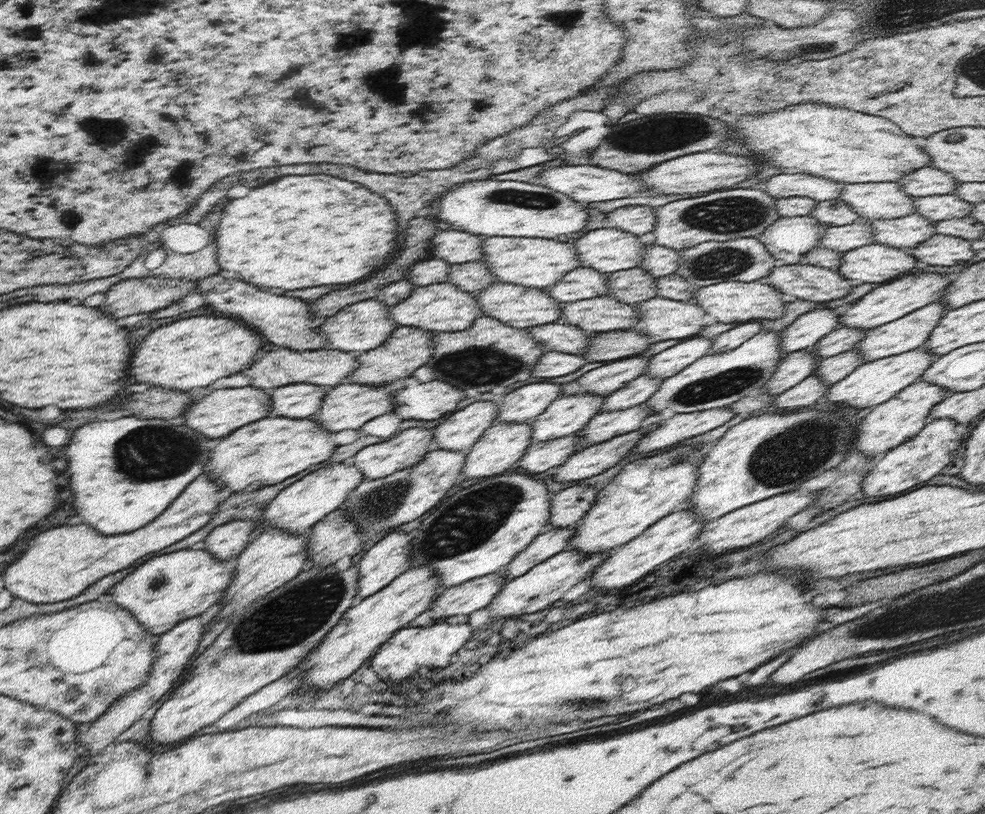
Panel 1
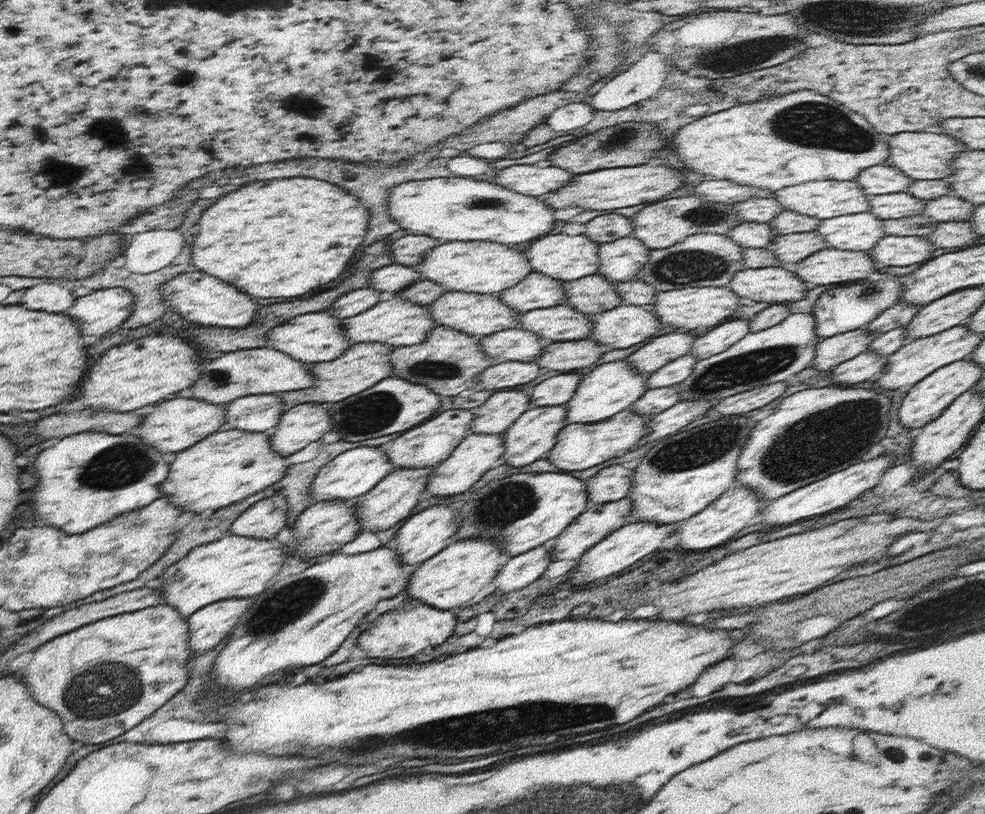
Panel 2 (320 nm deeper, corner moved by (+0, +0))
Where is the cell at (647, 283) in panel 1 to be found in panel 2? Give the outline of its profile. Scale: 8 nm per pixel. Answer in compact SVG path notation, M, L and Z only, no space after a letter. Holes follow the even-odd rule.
M596 272L578 280L563 281L567 304L582 314L595 316L622 304L616 283Z

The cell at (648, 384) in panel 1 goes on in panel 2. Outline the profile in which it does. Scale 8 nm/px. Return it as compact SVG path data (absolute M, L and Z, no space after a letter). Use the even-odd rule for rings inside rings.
M686 353L680 358L672 360L662 368L650 373L648 381L646 381L646 390L666 388L682 383L692 374L697 361L697 358L692 353Z

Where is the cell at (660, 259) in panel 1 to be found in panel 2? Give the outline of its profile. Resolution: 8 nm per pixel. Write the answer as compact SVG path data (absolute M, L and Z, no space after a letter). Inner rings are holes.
M630 233L624 238L599 246L597 272L614 283L637 278L643 264L649 259L651 249Z

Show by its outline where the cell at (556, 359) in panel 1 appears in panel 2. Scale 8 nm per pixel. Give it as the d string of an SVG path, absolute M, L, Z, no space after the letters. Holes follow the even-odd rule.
M504 361L482 371L478 383L485 390L512 389L513 386L530 383L542 372L537 361Z

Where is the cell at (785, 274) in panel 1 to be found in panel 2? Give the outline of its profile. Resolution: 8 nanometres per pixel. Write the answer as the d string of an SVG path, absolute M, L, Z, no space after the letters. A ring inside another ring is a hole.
M777 266L739 270L728 287L740 298L762 302L764 296L764 302L782 303L803 299L808 290L793 268Z

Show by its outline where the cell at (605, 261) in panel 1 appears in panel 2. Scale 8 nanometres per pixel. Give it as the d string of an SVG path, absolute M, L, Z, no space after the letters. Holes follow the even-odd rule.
M560 232L555 235L540 237L533 240L525 255L528 257L529 266L534 272L541 272L554 280L571 281L590 276L597 272L600 261L598 256L600 244L592 240L585 232L570 236Z

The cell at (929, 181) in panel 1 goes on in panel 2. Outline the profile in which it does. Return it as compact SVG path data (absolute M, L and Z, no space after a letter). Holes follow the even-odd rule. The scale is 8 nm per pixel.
M880 163L863 170L858 175L858 184L866 195L880 195L892 192L904 192L910 188L913 181L899 168L892 168L889 164Z

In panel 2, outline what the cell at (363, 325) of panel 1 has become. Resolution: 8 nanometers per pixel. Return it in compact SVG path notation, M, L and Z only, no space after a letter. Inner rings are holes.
M329 310L312 312L304 316L296 316L294 320L288 320L286 324L279 324L269 332L268 345L280 352L285 352L294 360L306 363L319 363L334 360L342 356L344 351L352 344L345 336L345 330L341 325L342 319Z

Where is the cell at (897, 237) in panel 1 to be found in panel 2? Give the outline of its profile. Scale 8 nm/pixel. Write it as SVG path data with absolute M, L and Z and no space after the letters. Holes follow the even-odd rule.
M869 210L821 220L815 230L825 240L826 248L869 251L884 238L883 219Z

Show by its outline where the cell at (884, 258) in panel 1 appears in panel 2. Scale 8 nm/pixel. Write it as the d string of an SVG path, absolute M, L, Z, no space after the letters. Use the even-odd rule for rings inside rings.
M826 248L807 256L792 267L808 289L825 284L854 283L878 272L869 251Z

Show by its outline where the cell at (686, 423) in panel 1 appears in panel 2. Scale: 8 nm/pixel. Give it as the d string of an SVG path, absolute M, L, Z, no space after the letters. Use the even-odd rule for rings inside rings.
M785 381L762 385L730 396L718 402L713 409L719 412L722 417L746 414L753 410L758 410L782 396L788 389Z

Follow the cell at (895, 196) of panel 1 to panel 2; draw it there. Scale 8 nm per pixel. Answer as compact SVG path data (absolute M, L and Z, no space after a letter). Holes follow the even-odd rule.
M858 180L846 181L812 181L795 185L790 188L782 188L776 191L775 199L780 203L781 208L792 210L798 214L813 216L818 220L826 220L835 216L856 214L869 210L868 195L864 194Z

